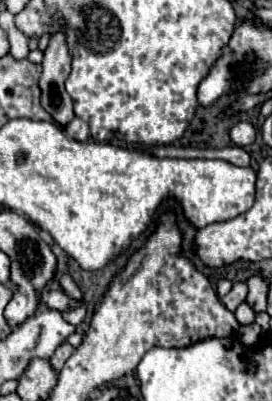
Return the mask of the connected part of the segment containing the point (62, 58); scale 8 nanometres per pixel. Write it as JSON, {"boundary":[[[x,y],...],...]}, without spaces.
{"boundary":[[[62,34],[50,38],[50,46],[44,52],[42,60],[42,76],[40,76],[40,102],[42,108],[52,116],[52,120],[60,126],[68,126],[76,116],[72,110],[72,100],[64,90],[64,82],[70,76],[70,56],[66,52],[66,40]]]}

